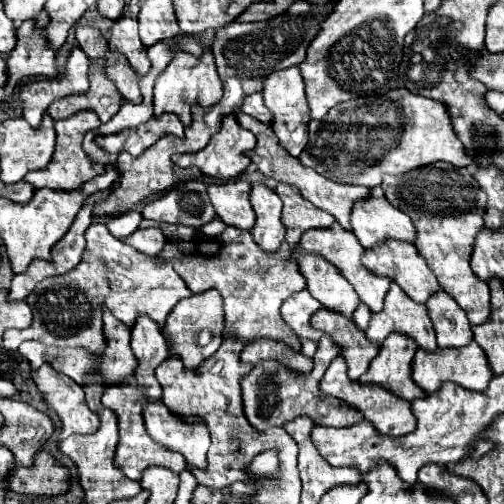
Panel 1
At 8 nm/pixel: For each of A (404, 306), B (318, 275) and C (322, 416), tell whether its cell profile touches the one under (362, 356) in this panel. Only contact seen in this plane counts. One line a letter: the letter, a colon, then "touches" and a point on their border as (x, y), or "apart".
A: touches (369, 340)
B: touches (336, 312)
C: touches (332, 342)

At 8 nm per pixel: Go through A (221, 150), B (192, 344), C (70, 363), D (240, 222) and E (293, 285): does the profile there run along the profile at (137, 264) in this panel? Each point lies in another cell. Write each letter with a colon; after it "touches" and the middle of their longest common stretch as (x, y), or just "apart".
A: apart
B: touches (172, 309)
C: touches (81, 346)
D: apart
E: touches (175, 271)

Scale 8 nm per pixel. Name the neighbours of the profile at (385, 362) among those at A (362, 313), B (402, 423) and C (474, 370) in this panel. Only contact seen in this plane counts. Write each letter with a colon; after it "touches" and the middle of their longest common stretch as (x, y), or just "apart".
A: apart
B: touches (385, 389)
C: touches (412, 377)

